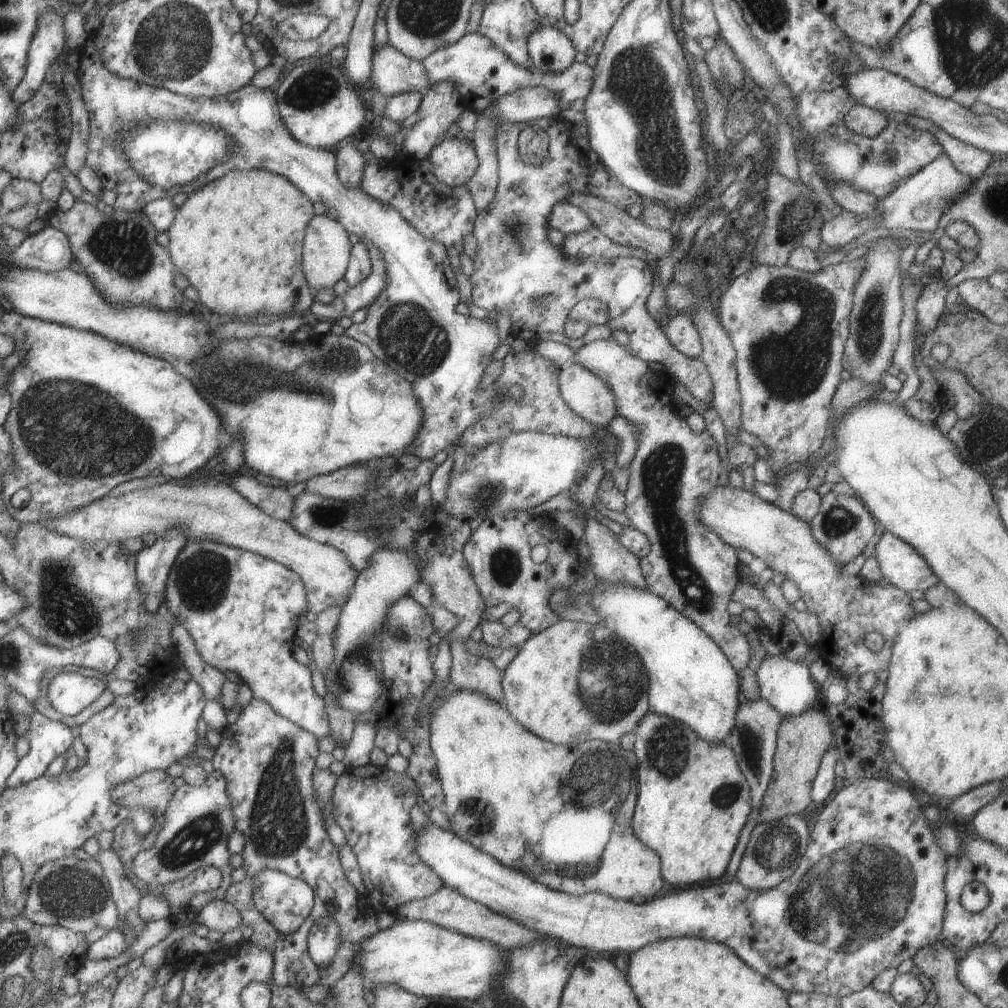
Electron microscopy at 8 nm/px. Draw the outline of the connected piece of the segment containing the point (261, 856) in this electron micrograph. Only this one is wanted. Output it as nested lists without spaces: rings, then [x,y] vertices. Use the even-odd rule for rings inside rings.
[[[252,698],[242,709],[232,725],[221,730],[221,742],[214,748],[210,760],[214,770],[218,770],[225,779],[226,793],[229,795],[230,809],[234,818],[234,828],[239,830],[244,838],[240,851],[241,868],[245,871],[243,880],[231,883],[225,891],[223,900],[237,910],[241,917],[239,928],[251,928],[249,942],[264,948],[272,956],[272,980],[280,987],[305,987],[321,984],[330,987],[337,982],[351,967],[354,946],[363,939],[367,940],[378,930],[374,908],[367,906],[367,898],[357,891],[343,873],[339,863],[338,848],[335,847],[325,831],[322,810],[316,799],[312,783],[314,760],[318,755],[319,739],[311,732],[302,729],[294,722],[288,721],[277,714],[264,700]],[[275,869],[304,880],[314,890],[314,905],[300,927],[287,936],[277,932],[253,906],[251,891],[253,878],[260,870]],[[320,918],[331,919],[339,929],[340,938],[335,956],[327,966],[317,966],[308,955],[306,938],[311,925]]]

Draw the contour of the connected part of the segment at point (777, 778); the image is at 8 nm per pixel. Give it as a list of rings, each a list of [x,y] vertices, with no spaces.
[[[811,707],[801,714],[782,717],[776,732],[772,779],[758,808],[757,823],[774,821],[787,815],[804,814],[812,807],[811,783],[823,753],[832,745],[832,730],[828,718],[821,711]]]

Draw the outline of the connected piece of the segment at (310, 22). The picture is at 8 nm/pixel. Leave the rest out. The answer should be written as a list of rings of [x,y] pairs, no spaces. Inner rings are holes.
[[[292,14],[277,22],[276,30],[286,39],[306,41],[319,36],[329,24],[329,18],[317,14]]]

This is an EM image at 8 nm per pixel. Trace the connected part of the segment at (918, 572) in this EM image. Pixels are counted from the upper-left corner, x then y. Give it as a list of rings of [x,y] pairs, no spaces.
[[[880,530],[880,533],[872,557],[889,584],[909,593],[911,590],[924,592],[927,587],[939,583],[923,557],[910,544],[889,531]]]

